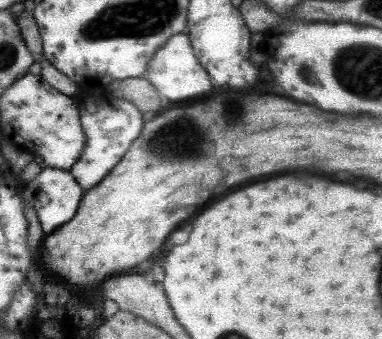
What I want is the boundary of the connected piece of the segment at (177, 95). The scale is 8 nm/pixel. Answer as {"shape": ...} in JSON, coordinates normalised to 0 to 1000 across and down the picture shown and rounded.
{"shape":[[[487,94],[448,106],[408,150],[406,171],[398,171],[385,218],[377,218],[374,227],[408,260],[414,277],[450,295],[450,301],[518,295],[518,289],[539,289],[555,271],[550,221],[513,171],[500,118]]]}

